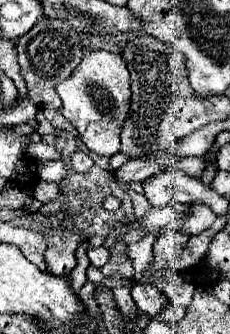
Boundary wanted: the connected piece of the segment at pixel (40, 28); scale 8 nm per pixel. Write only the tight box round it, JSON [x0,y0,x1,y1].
[17,18,83,108]

